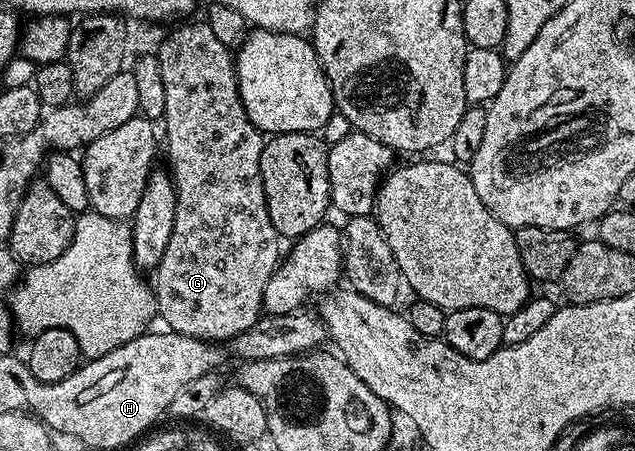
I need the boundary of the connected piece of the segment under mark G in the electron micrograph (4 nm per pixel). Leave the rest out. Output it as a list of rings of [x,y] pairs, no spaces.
[[[196,21],[193,25],[184,25],[167,34],[158,46],[158,56],[162,69],[163,86],[166,89],[166,107],[162,118],[162,137],[168,140],[168,165],[172,181],[176,185],[176,214],[174,215],[174,232],[170,234],[170,243],[166,247],[166,255],[162,255],[162,263],[154,270],[154,292],[156,295],[156,308],[159,320],[164,320],[173,333],[190,335],[199,341],[213,343],[228,343],[242,331],[254,327],[254,323],[262,315],[264,307],[264,292],[266,283],[270,283],[272,274],[276,272],[277,265],[282,260],[280,244],[282,238],[274,223],[270,223],[270,211],[266,207],[266,195],[262,187],[262,171],[260,170],[260,156],[264,150],[265,134],[250,123],[246,115],[246,107],[242,107],[242,99],[236,82],[236,67],[234,53],[231,48],[223,45],[221,40],[203,21]]]

